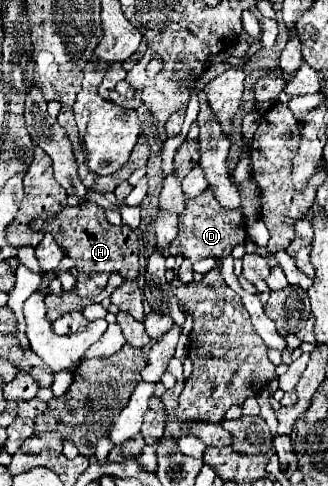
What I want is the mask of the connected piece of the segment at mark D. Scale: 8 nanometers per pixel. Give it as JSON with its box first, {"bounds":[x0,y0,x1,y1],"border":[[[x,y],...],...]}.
{"bounds":[168,187,246,263],"border":[[[208,187],[202,195],[196,199],[190,199],[186,203],[184,215],[178,219],[178,237],[170,243],[168,253],[170,255],[182,255],[190,259],[192,263],[214,257],[224,259],[232,253],[232,247],[246,241],[246,231],[242,227],[242,213],[240,211],[224,211],[220,203],[216,203],[216,197],[212,195],[212,187]]]}

